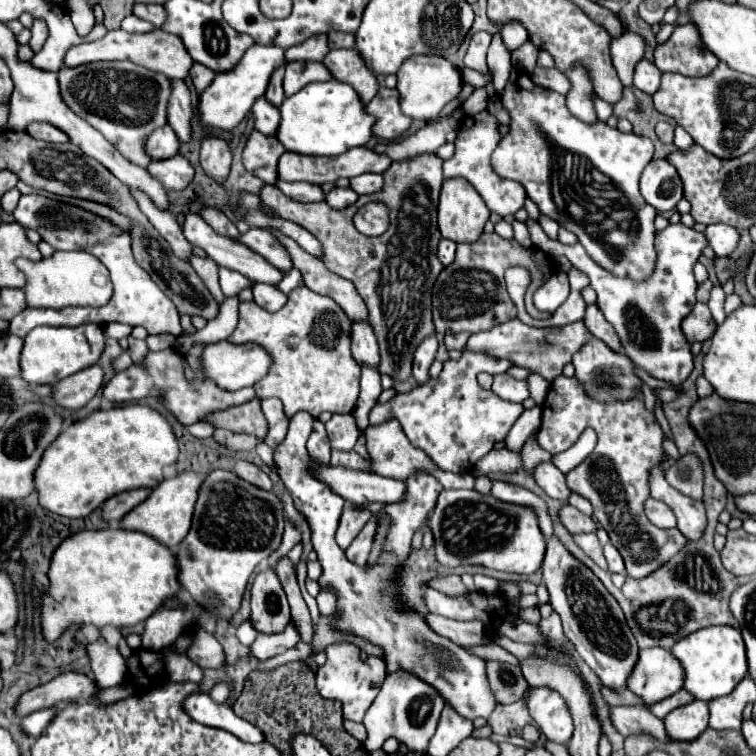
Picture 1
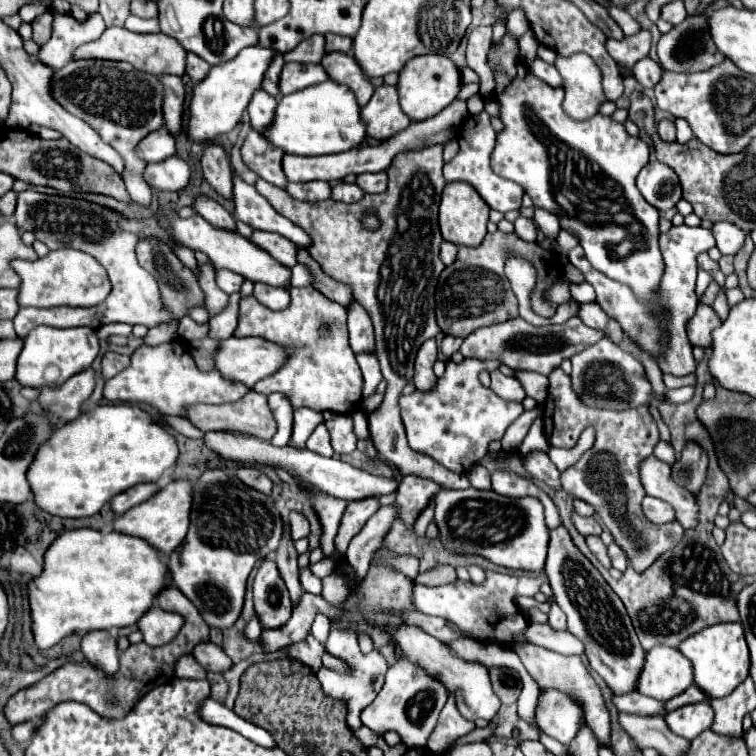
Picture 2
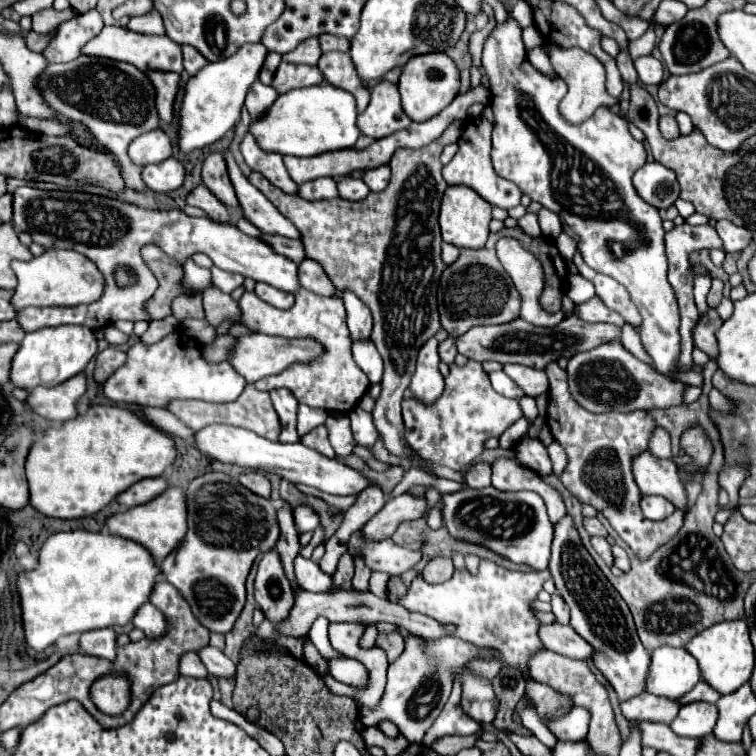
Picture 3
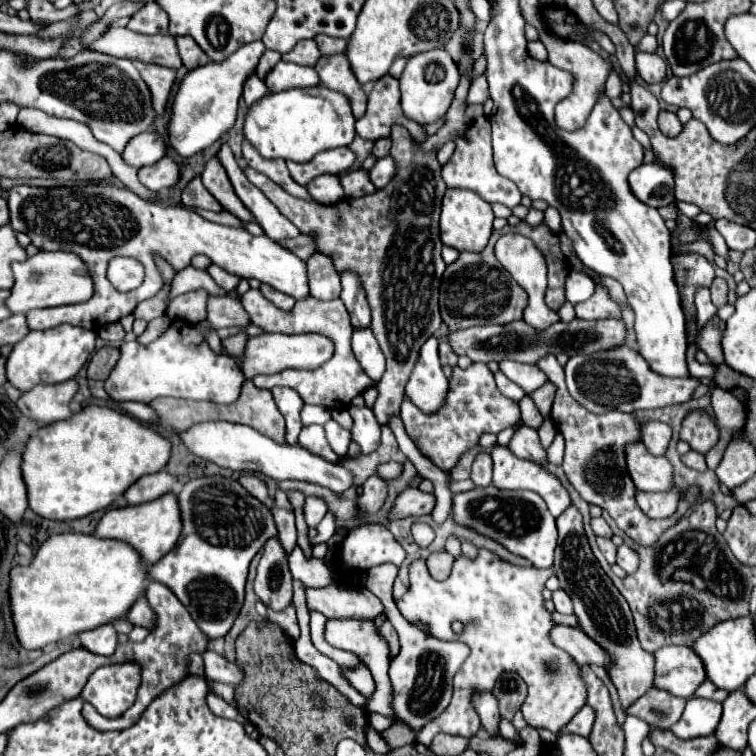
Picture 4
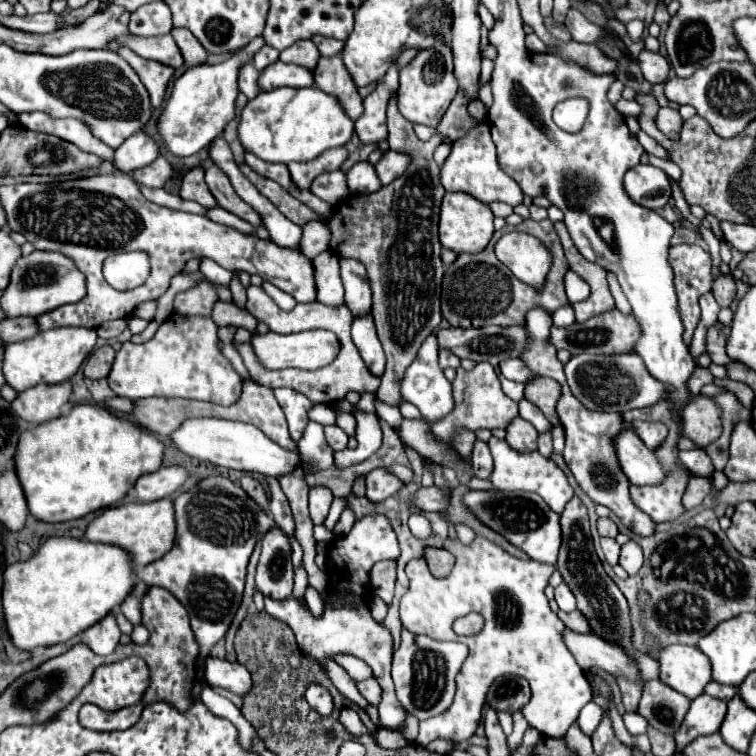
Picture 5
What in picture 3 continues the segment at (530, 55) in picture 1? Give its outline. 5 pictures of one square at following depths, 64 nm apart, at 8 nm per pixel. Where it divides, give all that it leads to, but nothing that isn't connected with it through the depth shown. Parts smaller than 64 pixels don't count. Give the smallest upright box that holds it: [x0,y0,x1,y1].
[522,24,544,50]

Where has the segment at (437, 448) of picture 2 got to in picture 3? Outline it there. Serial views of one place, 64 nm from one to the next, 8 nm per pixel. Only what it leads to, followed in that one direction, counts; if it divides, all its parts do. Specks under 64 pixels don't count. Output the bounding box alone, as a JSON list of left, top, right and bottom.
[402,360,522,470]

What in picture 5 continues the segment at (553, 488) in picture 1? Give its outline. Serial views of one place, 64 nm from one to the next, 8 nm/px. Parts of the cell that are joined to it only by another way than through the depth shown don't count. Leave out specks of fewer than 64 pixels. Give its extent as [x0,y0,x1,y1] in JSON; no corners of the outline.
[506,416,538,450]

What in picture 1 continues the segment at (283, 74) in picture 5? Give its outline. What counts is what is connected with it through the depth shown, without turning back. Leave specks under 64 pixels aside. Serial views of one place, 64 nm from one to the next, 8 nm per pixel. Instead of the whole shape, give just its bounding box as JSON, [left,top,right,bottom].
[284,62,332,96]

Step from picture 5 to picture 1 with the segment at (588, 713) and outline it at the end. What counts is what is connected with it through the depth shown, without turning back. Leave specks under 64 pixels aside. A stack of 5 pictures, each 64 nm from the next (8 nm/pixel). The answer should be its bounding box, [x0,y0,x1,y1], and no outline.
[528,686,574,745]

